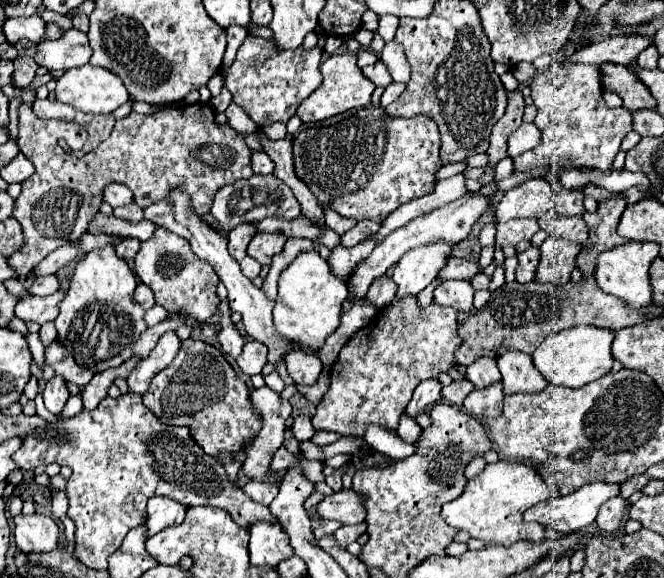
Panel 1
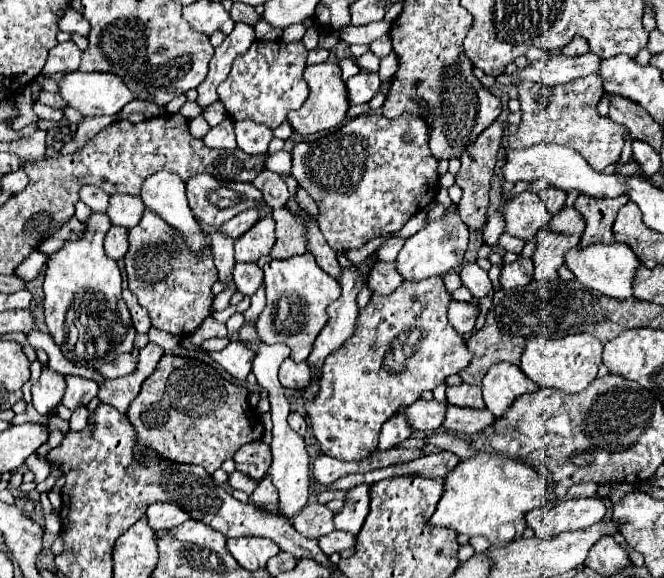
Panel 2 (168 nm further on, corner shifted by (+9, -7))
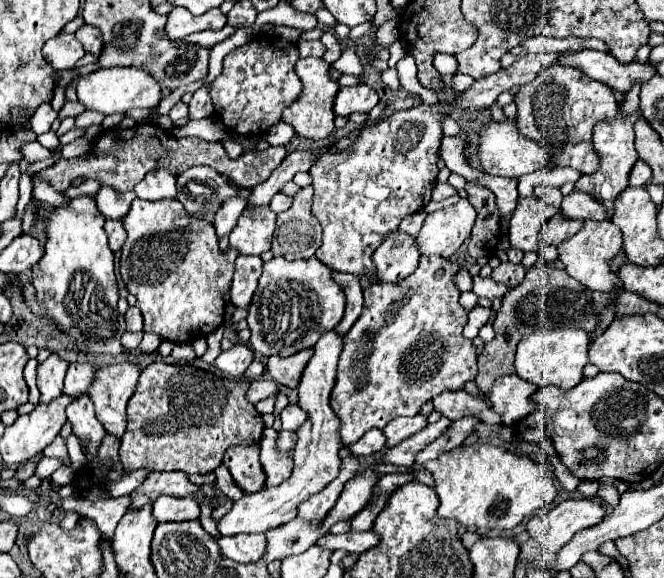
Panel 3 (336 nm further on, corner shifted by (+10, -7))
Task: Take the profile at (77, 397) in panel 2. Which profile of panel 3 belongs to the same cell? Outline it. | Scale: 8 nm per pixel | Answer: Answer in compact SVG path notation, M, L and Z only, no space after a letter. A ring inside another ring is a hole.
M81 394L67 406L67 418L73 426L73 432L79 436L81 444L89 440L89 452L87 452L87 462L91 466L97 466L97 446L101 444L101 438L105 436L105 428L101 422L95 418L93 412L93 402L89 394Z

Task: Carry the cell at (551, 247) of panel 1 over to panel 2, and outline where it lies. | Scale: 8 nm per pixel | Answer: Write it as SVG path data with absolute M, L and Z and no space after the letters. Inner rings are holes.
M548 226L542 228L536 236L538 248L534 254L534 278L536 280L556 280L558 278L558 268L564 264L566 252L580 242L578 234L558 234L552 232Z

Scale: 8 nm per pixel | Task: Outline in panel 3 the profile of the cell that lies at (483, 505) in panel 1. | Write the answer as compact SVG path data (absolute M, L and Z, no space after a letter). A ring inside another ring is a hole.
M479 444L455 448L427 462L423 468L431 470L435 478L435 494L439 496L439 518L453 518L461 526L477 526L491 530L511 530L523 518L553 502L557 489L551 464L533 462L515 456L493 444Z

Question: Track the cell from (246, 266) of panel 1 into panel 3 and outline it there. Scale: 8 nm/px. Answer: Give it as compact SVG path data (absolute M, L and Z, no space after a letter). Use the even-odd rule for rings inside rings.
M239 256L235 260L235 276L231 284L231 302L237 308L247 308L251 296L257 288L257 280L261 276L263 260L259 256Z

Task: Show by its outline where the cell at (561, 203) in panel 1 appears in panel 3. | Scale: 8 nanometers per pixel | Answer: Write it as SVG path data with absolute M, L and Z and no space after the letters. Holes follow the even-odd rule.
M537 186L535 188L535 194L541 202L549 204L549 206L555 206L559 208L561 206L561 200L563 200L563 194L559 192L559 188L553 188L553 186Z

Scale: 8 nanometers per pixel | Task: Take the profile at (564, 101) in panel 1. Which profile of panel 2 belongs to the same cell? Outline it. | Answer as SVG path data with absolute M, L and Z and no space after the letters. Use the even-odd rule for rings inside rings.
M590 74L586 78L576 78L562 86L542 86L536 82L520 82L518 100L522 108L522 122L510 140L510 148L528 148L540 142L554 142L580 152L588 164L602 172L606 166L616 164L624 146L624 126L616 124L610 116L600 116L596 110L598 100L604 96L602 78Z

